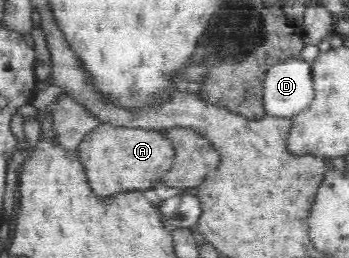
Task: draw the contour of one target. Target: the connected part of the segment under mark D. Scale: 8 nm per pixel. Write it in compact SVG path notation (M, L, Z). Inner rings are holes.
M286 59L273 65L265 75L262 91L266 114L292 118L313 99L311 63L304 59Z

